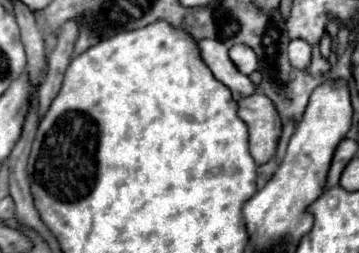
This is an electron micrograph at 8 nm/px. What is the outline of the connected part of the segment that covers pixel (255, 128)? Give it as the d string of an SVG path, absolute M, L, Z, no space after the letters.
M252 94L238 100L238 116L248 124L250 154L256 164L264 164L274 156L280 138L280 118L274 104L264 94Z

